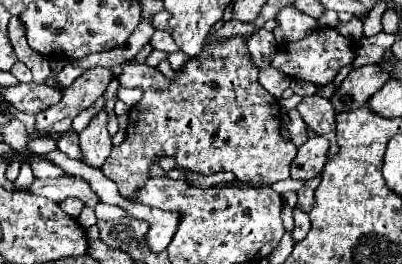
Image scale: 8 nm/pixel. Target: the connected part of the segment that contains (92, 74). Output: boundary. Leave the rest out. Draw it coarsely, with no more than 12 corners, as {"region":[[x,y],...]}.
{"region":[[86,69],[62,99],[36,115],[40,133],[68,131],[104,95],[114,75]]}

